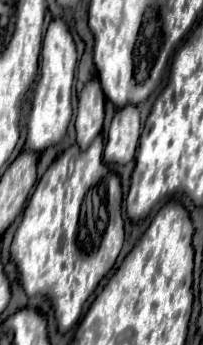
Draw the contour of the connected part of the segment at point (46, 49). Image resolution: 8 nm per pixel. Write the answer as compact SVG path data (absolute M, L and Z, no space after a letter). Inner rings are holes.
M57 17L49 23L43 47L41 47L41 71L39 79L33 87L31 95L31 113L27 123L27 143L25 147L31 151L45 151L47 147L59 143L67 131L67 125L71 121L71 91L73 91L73 77L77 67L77 47L73 43L73 37L69 33L67 23Z

